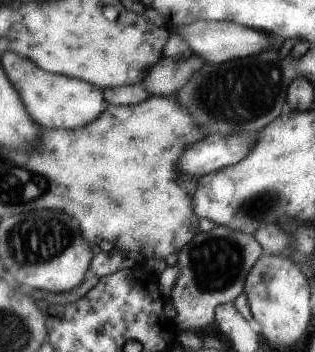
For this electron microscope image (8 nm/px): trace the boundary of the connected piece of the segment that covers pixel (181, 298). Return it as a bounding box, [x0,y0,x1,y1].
[170,225,262,332]

